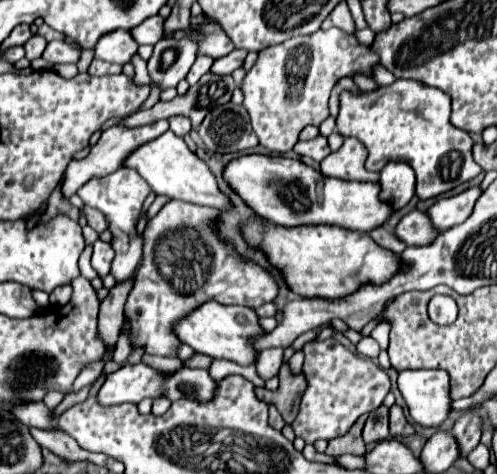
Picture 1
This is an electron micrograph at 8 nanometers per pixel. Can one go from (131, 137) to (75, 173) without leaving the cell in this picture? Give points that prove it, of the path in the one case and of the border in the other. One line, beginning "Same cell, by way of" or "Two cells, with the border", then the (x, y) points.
Same cell, by way of (77, 175)

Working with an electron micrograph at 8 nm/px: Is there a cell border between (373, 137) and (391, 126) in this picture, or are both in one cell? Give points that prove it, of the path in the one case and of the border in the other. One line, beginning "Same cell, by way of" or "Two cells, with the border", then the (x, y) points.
Same cell, by way of (384, 135)

